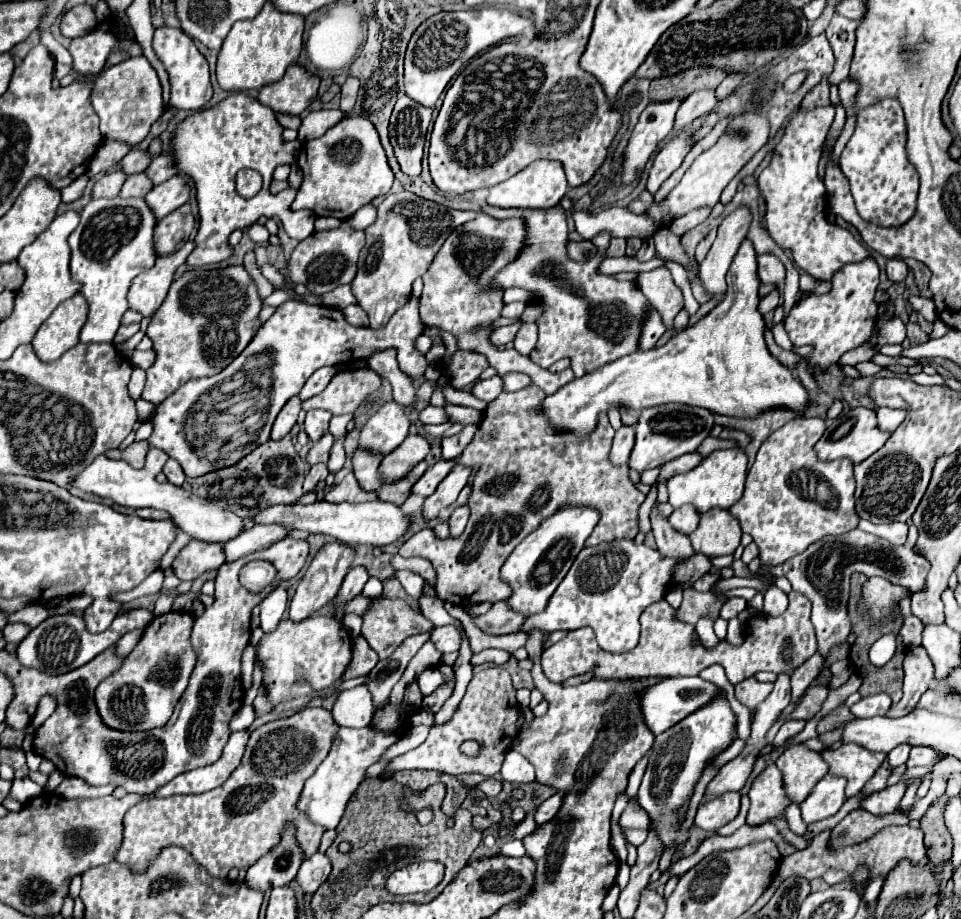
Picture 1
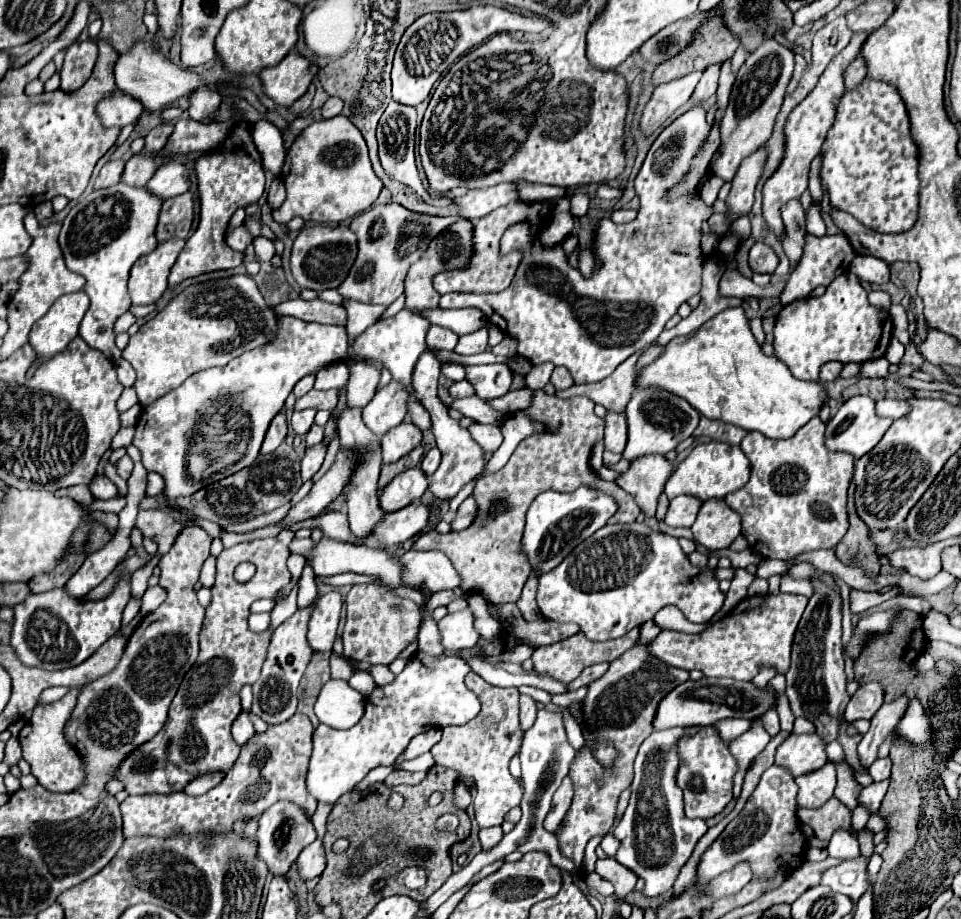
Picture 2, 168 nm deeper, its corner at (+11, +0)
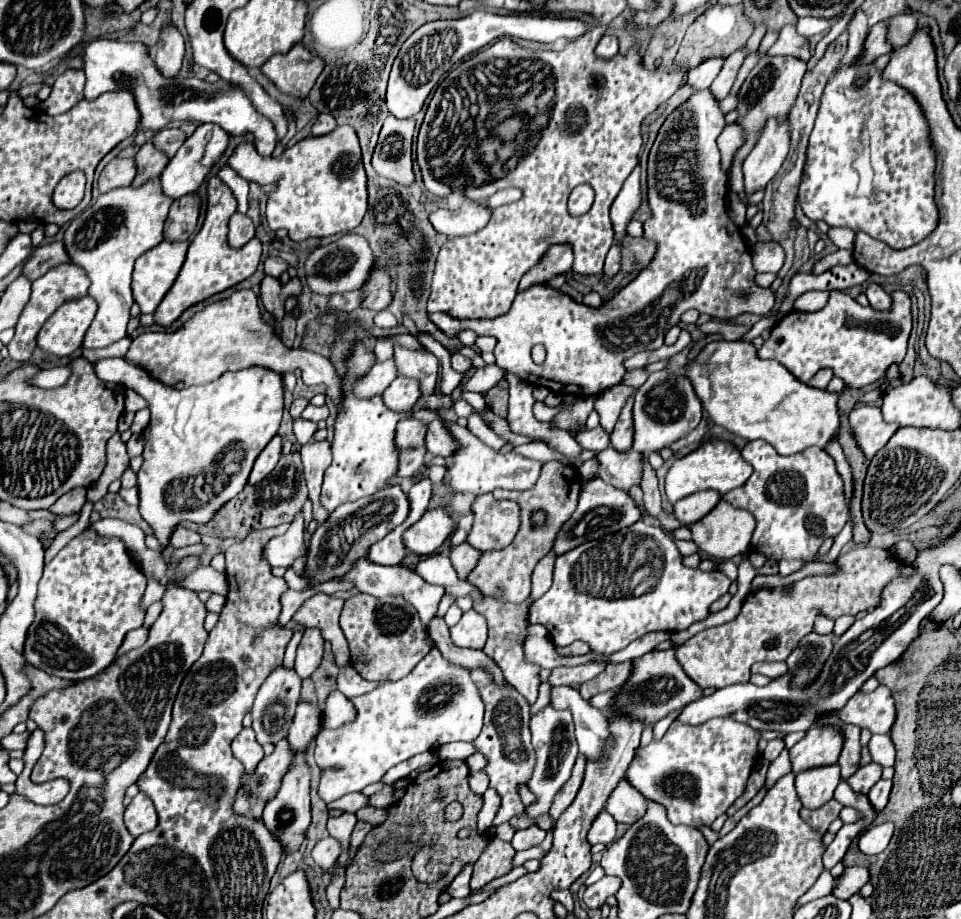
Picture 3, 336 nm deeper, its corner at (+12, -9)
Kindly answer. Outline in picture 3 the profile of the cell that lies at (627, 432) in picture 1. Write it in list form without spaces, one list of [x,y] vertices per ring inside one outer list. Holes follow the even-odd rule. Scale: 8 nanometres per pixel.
[[[628,397],[620,417],[618,417],[618,423],[610,435],[610,443],[616,451],[628,451],[632,447],[632,441],[634,441],[634,423],[632,423],[632,403],[634,403],[634,397]]]

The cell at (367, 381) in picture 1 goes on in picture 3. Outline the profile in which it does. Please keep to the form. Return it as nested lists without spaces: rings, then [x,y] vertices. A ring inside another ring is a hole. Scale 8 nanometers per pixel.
[[[308,405],[308,407],[304,409],[302,417],[304,417],[304,419],[308,419],[308,421],[318,423],[318,421],[322,421],[322,419],[326,419],[326,417],[328,417],[328,407],[326,407],[326,405],[324,405],[324,407],[314,407],[314,405]]]

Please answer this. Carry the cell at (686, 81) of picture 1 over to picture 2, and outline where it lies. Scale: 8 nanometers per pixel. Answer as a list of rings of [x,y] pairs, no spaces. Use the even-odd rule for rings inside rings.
[[[713,16],[707,20],[707,24],[703,24],[701,36],[697,36],[697,40],[693,40],[685,52],[655,68],[651,76],[653,86],[679,80],[697,68],[723,64],[733,58],[737,46],[737,38],[721,24],[721,18]]]

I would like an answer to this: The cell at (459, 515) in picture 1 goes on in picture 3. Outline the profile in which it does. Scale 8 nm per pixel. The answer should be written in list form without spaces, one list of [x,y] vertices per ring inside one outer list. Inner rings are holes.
[[[492,493],[480,495],[472,505],[474,525],[468,543],[480,551],[498,551],[508,547],[520,529],[520,505],[498,501]]]

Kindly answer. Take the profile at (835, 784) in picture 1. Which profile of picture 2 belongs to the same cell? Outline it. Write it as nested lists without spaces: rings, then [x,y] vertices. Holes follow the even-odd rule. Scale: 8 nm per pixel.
[[[827,762],[817,772],[809,772],[805,776],[795,778],[799,792],[797,792],[797,806],[801,808],[819,808],[823,806],[835,790],[835,768]]]

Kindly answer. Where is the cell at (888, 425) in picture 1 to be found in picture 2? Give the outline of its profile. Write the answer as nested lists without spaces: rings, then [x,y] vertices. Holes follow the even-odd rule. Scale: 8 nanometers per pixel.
[[[883,398],[877,402],[877,416],[881,418],[901,418],[909,412],[909,406],[905,400],[891,400],[891,398]]]

